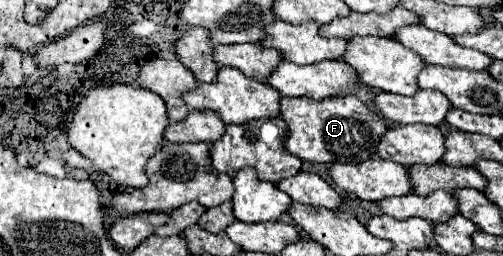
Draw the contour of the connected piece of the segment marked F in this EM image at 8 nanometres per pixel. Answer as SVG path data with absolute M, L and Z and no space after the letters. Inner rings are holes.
M341 94L329 96L323 100L309 98L281 98L281 120L287 124L287 152L309 162L361 162L367 158L377 158L375 146L377 140L385 134L385 120L369 110L357 96Z

